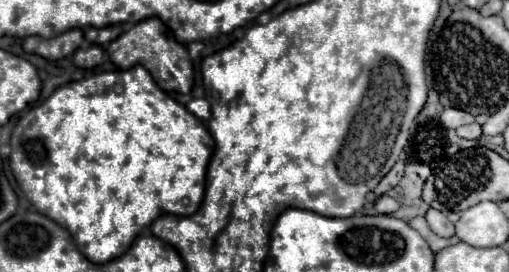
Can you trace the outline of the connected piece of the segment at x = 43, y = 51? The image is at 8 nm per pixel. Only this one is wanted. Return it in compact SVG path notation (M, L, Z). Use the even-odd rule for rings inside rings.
M72 28L60 36L54 38L40 38L40 36L28 36L24 38L24 50L40 54L48 60L60 60L72 54L84 40L84 32L80 28Z

